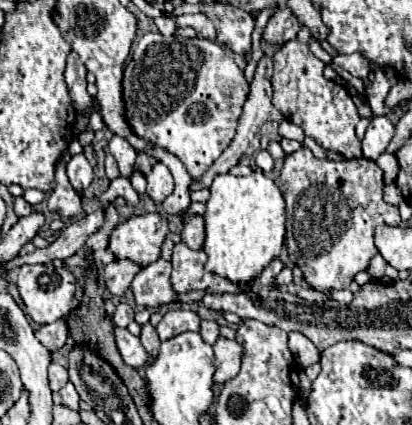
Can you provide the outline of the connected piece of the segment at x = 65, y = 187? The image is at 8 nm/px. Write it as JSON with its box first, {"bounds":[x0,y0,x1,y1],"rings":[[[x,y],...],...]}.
{"bounds":[48,149,82,217],"rings":[[[66,149],[64,155],[56,163],[56,189],[48,197],[48,207],[50,207],[50,211],[60,213],[62,217],[76,217],[82,213],[82,201],[66,177],[66,165],[64,163],[68,159],[70,159],[70,153]]]}

